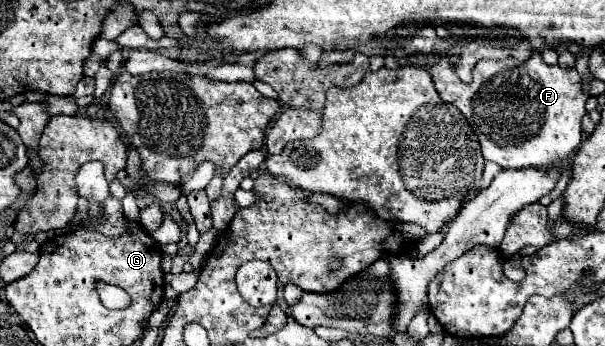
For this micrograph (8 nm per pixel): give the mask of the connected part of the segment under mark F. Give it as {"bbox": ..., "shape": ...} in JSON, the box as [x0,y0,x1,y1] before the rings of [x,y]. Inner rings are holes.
{"bbox":[427,51,589,169],"shape":[[[533,51],[527,61],[519,61],[515,57],[507,57],[501,61],[477,61],[473,67],[471,83],[463,83],[457,73],[455,65],[449,57],[433,55],[433,63],[427,63],[427,71],[433,77],[433,85],[445,103],[455,105],[469,125],[473,127],[475,135],[481,143],[481,153],[487,161],[497,163],[503,169],[525,169],[537,167],[547,169],[559,165],[569,159],[579,149],[581,143],[581,119],[587,113],[585,101],[589,93],[583,91],[585,79],[575,67],[561,67],[561,65],[547,65],[539,51]]]}

